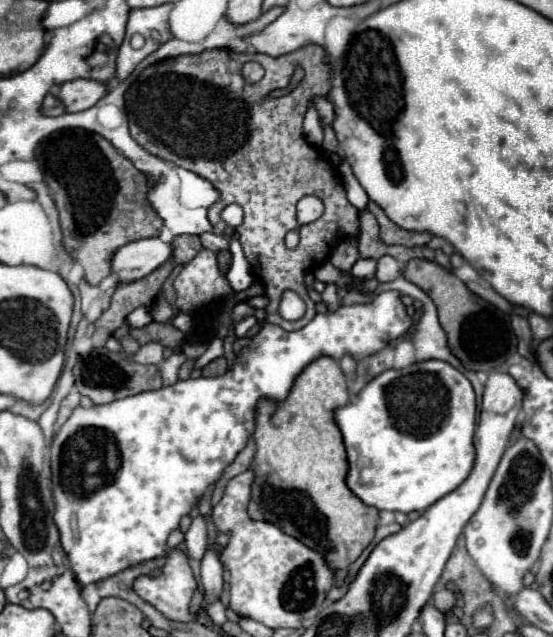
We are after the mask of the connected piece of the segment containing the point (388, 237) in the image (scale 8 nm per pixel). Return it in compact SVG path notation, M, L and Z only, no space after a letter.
M369 202L369 204L367 204L367 210L377 218L379 228L381 228L381 240L383 240L383 242L393 242L393 238L431 238L431 234L417 234L417 232L401 230L399 226L395 226L395 224L385 216L385 212L383 212L375 202Z

